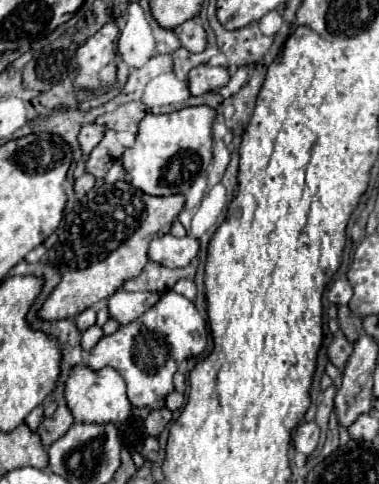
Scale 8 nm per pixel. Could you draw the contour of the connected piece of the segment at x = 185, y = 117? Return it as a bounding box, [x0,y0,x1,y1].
[121,106,217,194]

